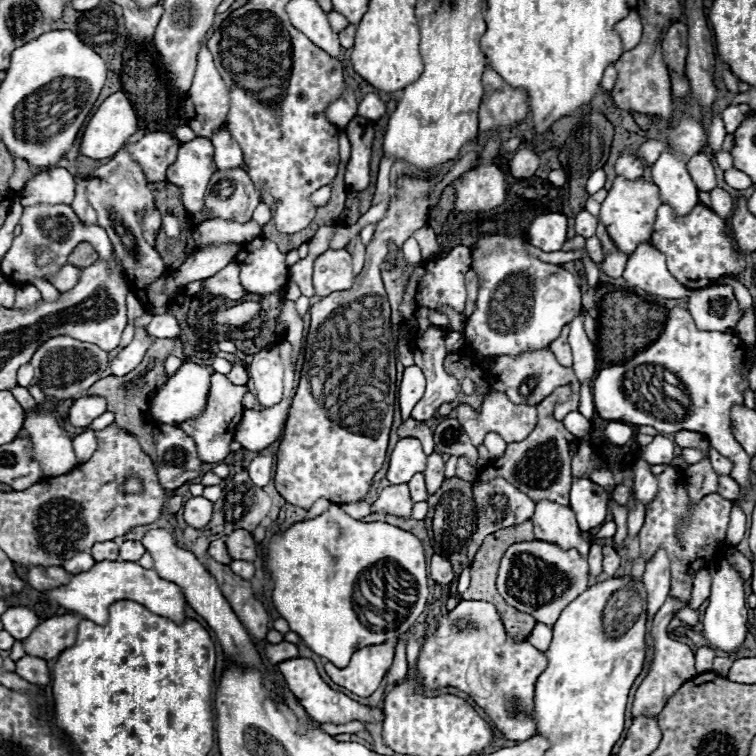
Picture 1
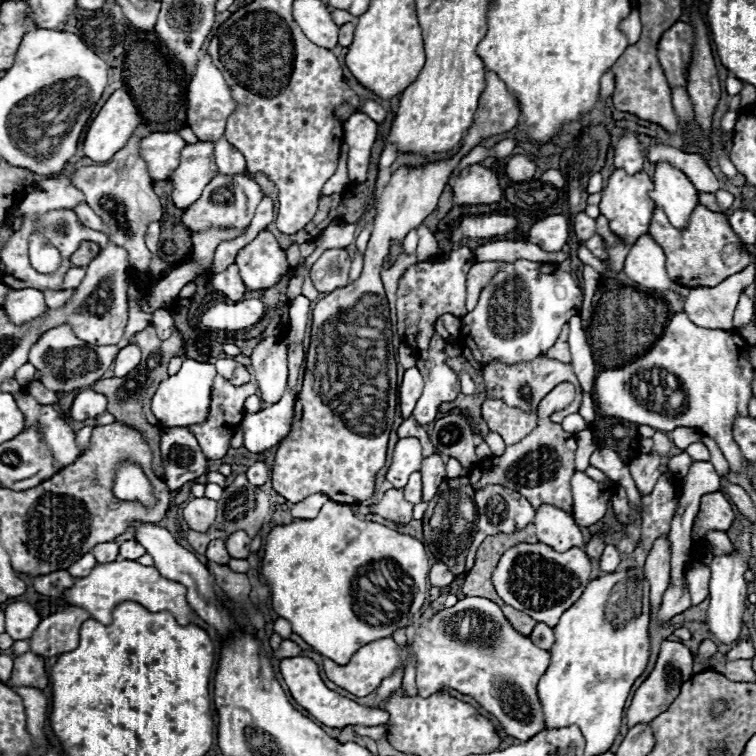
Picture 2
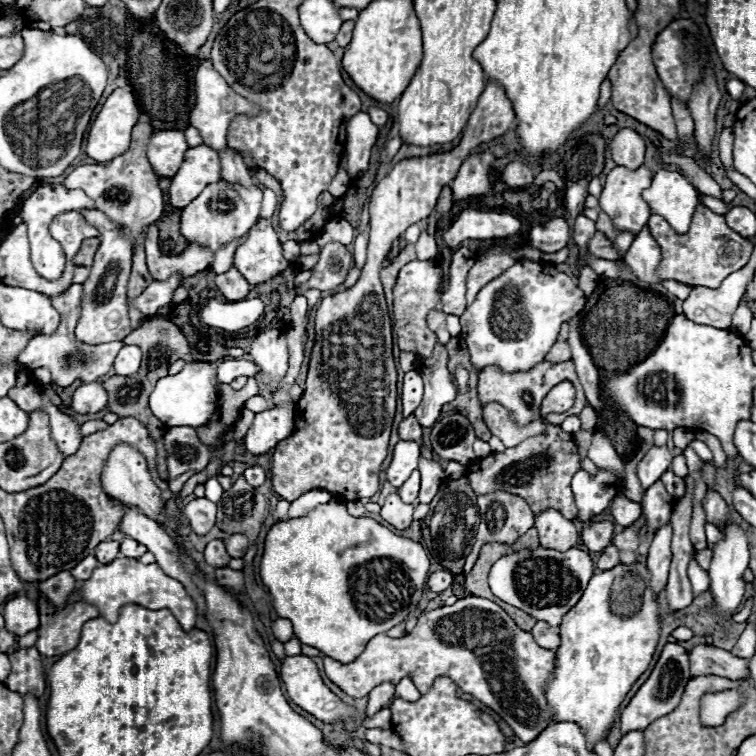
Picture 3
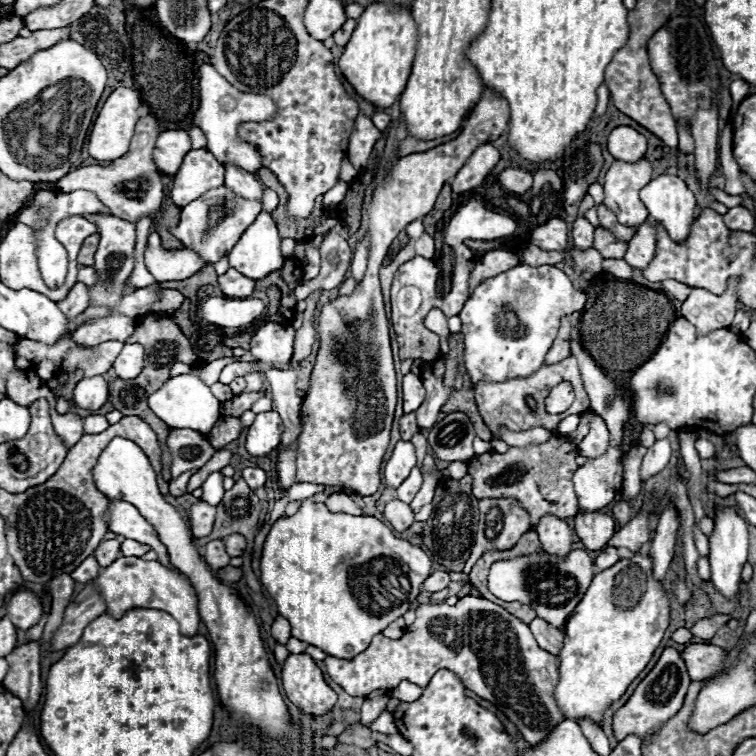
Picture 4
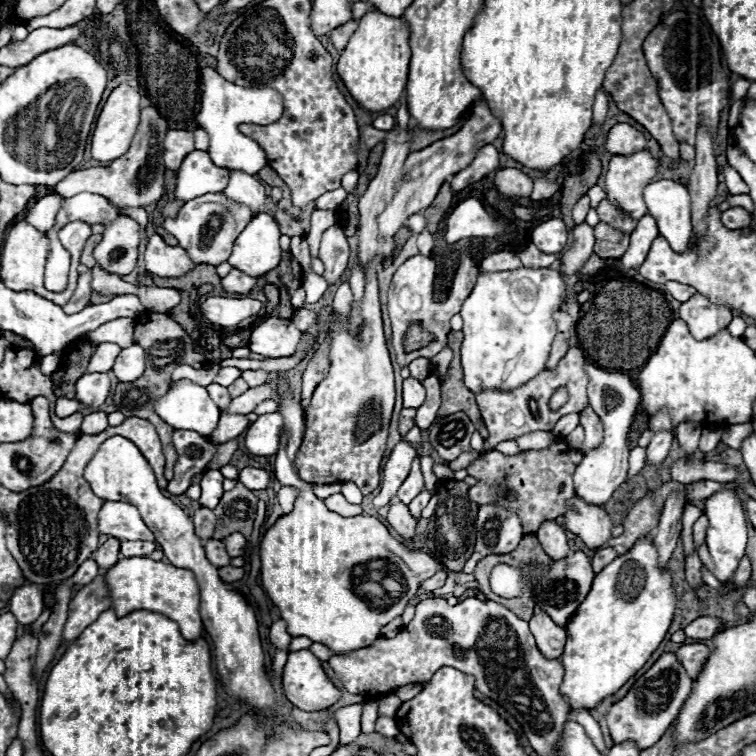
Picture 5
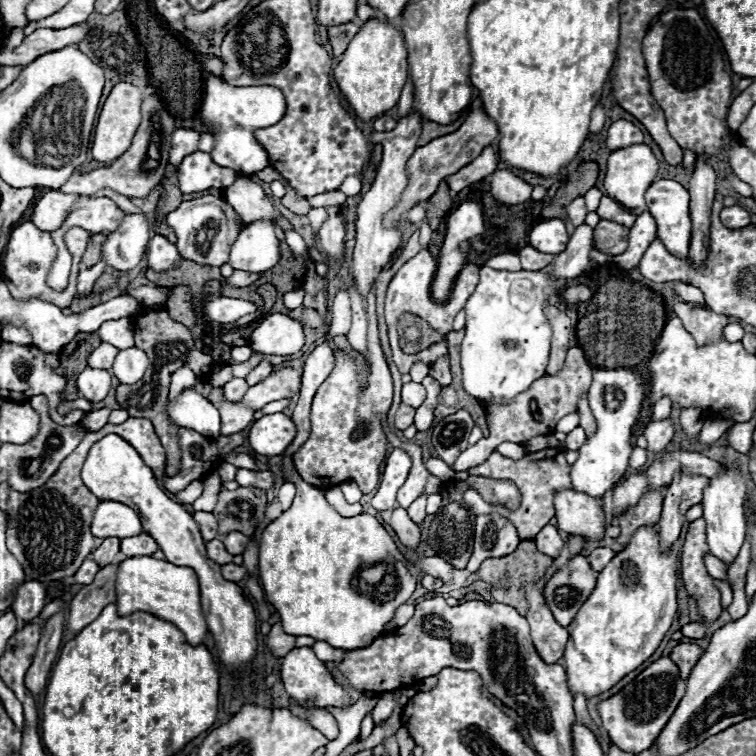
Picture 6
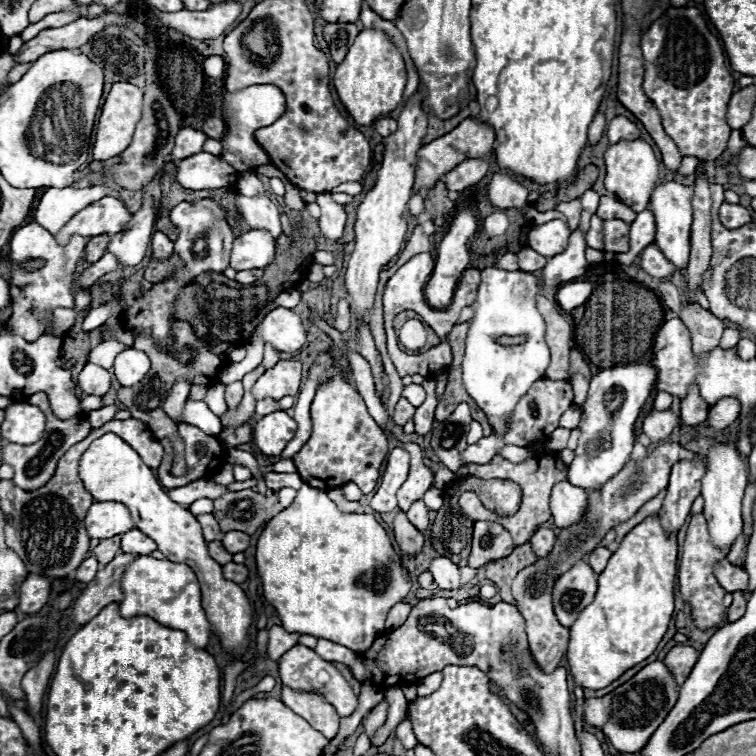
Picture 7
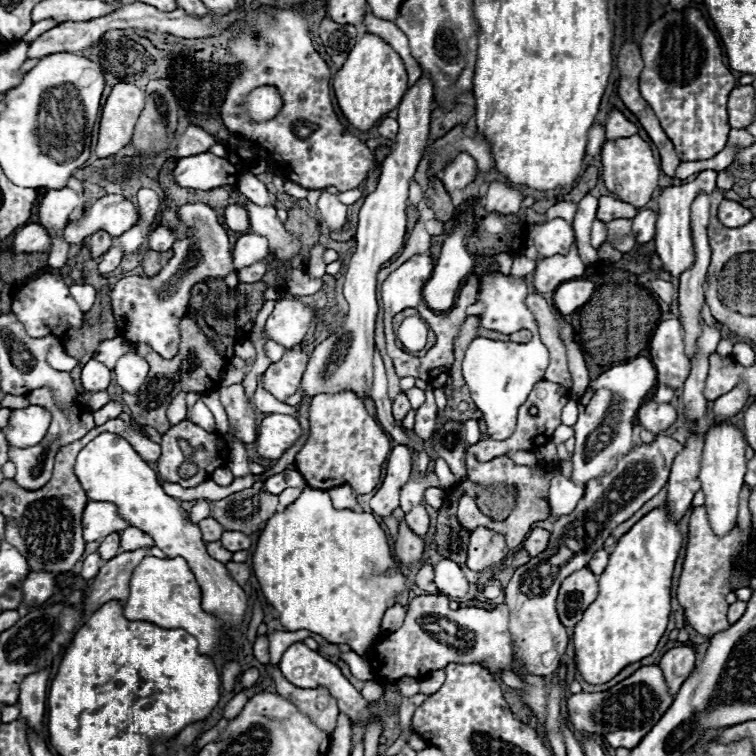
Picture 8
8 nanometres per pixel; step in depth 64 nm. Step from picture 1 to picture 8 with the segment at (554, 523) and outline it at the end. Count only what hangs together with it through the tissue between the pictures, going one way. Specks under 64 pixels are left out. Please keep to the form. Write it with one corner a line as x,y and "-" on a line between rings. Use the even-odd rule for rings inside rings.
534,528
522,546
528,550
530,556
538,556
540,552
546,550
548,542
550,542
550,532
544,528

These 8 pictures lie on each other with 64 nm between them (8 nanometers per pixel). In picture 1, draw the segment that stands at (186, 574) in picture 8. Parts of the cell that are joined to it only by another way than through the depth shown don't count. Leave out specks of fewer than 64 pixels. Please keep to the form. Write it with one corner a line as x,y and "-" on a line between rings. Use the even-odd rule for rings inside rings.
102,560
96,562
88,572
80,574
70,574
70,582
58,588
52,588
44,592
48,602
56,602
58,606
66,608
68,612
80,614
86,620
92,620
96,624
106,624
108,622
108,606
116,600
134,600
148,610
166,616
178,624
186,620
184,616
184,594
182,590
164,578
156,574
156,570
146,570
138,562
116,562
116,560

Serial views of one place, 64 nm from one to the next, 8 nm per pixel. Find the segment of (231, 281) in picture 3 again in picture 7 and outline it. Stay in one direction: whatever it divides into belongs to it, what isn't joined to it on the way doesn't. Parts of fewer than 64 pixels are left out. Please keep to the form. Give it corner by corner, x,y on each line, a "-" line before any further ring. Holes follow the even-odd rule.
242,270
242,272
236,274
234,280
236,280
238,284
254,284
254,282
262,276
262,272
264,272
264,270

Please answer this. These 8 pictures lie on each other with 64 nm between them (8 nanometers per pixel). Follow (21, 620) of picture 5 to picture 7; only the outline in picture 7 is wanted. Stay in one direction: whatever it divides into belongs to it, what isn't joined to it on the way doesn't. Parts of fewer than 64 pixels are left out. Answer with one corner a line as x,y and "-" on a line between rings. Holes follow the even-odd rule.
30,574
20,586
20,602
16,610
20,610
26,616
36,614
48,602
48,596
50,596
50,582
44,576

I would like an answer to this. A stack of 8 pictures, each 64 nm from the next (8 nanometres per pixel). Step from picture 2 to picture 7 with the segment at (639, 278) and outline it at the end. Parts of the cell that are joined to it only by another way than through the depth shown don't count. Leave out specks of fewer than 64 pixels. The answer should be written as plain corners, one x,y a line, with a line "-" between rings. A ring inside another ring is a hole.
650,210
640,212
630,228
630,250
616,254
616,262
624,266
634,264
636,258
642,254
642,250
654,242
654,232
656,232
656,226
654,226
652,212

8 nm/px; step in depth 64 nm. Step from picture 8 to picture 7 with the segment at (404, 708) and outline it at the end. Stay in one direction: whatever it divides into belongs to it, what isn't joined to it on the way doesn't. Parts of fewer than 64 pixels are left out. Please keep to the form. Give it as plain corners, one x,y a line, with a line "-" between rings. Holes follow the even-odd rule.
404,718
400,722
400,726
396,728
396,738
402,742
404,750
412,750
418,744
416,738
414,738
414,732
412,732
412,726
410,726
410,720
408,718

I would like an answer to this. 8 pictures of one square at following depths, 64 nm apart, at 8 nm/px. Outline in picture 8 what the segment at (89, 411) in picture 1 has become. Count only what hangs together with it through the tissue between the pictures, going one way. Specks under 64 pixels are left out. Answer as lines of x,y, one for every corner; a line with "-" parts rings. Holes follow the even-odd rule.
90,360
84,368
82,368
82,386
86,392
100,392
106,390
110,384
112,372
108,368
104,368
104,364

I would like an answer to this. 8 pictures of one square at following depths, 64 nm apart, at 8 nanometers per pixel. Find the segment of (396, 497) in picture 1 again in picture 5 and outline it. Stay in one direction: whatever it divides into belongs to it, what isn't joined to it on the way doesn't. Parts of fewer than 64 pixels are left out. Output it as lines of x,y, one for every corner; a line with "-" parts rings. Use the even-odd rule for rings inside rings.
394,502
390,504
388,516
386,520
390,522
390,526
404,538
412,538
414,536
414,528
416,528
416,518
410,514
408,506
402,502

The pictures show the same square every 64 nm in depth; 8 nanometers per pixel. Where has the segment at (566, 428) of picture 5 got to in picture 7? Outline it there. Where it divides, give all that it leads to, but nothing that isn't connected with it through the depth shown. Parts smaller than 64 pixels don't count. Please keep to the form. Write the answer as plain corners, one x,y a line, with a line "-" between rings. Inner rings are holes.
572,406
568,412
564,412
564,416
560,418
560,426
562,428
568,428
568,430
574,430
578,424
580,424
580,408
578,406

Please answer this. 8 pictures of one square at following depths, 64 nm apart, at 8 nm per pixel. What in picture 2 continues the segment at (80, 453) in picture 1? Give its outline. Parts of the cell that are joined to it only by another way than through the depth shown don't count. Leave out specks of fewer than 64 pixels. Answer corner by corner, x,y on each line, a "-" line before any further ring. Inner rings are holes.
84,426
80,432
76,432
76,444
78,444
80,452
88,450
88,446
90,446
90,436
92,436
92,426

